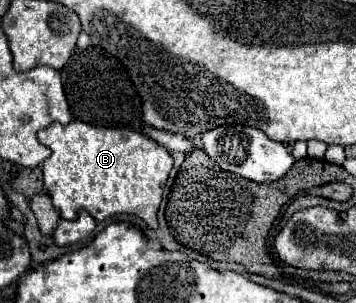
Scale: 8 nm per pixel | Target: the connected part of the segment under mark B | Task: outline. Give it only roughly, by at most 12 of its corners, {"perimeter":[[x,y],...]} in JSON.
{"perimeter":[[52,122],[44,186],[62,218],[152,230],[172,156],[132,128]]}

